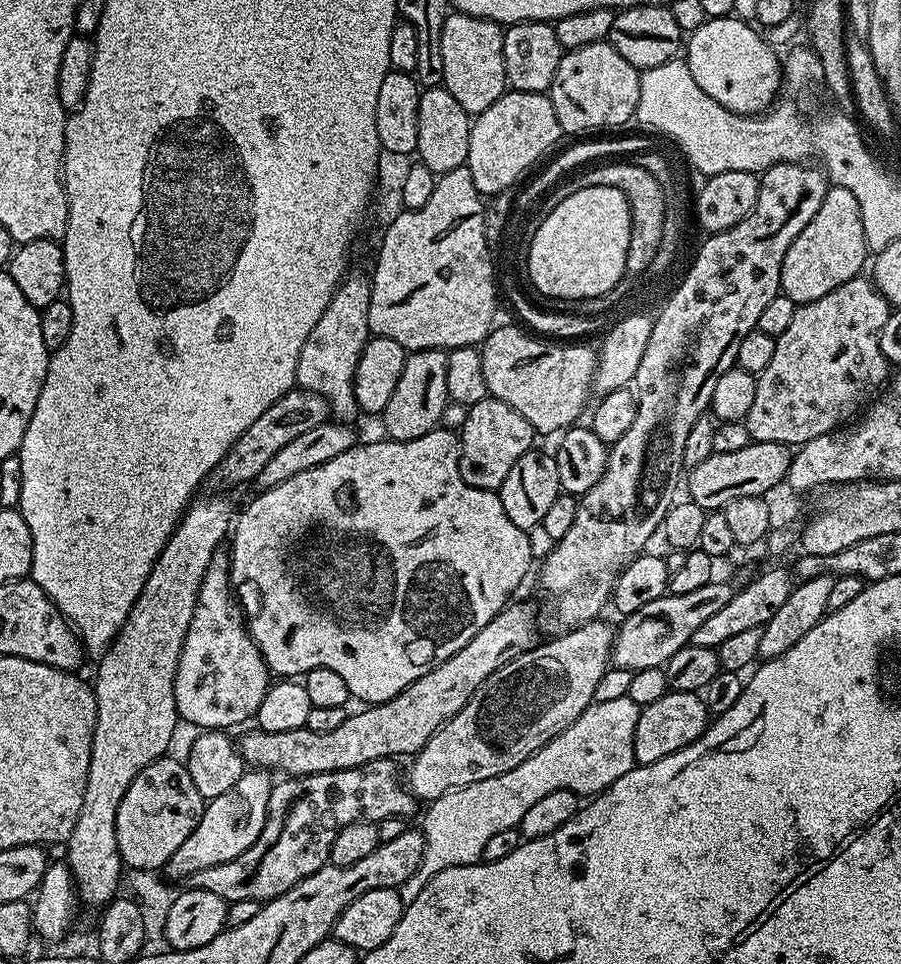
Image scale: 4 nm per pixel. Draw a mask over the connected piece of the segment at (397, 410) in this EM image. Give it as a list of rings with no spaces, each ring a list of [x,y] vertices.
[[[427,348],[409,355],[402,366],[402,378],[394,386],[390,402],[382,413],[384,420],[383,435],[389,440],[413,440],[422,438],[422,434],[432,432],[440,423],[442,410],[450,403],[446,390],[446,362],[448,352],[439,348]]]

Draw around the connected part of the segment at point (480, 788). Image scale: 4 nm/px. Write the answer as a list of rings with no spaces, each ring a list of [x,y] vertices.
[[[629,696],[611,699],[610,702],[594,702],[558,738],[550,738],[542,750],[530,754],[522,766],[514,766],[514,770],[506,770],[506,774],[498,774],[494,778],[482,778],[482,782],[470,782],[470,786],[462,786],[442,794],[437,800],[431,801],[424,812],[424,853],[422,862],[406,882],[398,889],[405,904],[414,902],[418,894],[422,894],[422,886],[434,878],[434,874],[442,874],[450,866],[466,866],[467,864],[479,864],[484,860],[486,842],[499,834],[501,830],[514,828],[520,825],[526,810],[534,806],[546,794],[554,794],[554,790],[570,790],[581,798],[592,798],[604,792],[622,774],[626,774],[631,768],[637,765],[634,754],[634,726],[638,726],[641,705],[636,704]]]

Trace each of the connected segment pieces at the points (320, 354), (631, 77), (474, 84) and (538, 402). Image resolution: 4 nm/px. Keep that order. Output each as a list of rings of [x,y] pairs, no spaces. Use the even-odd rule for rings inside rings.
[[[349,275],[340,281],[340,287],[330,298],[330,306],[322,310],[322,318],[314,322],[314,330],[306,338],[298,354],[296,384],[303,391],[318,394],[328,404],[331,419],[336,422],[352,422],[358,416],[354,398],[354,370],[358,370],[358,358],[368,344],[368,315],[372,285],[367,279]]]
[[[599,40],[590,46],[565,51],[558,62],[550,99],[558,114],[561,133],[592,132],[595,128],[616,128],[636,115],[640,72],[614,46]]]
[[[449,11],[442,22],[443,87],[454,94],[462,110],[479,114],[504,95],[508,79],[506,62],[502,58],[504,28],[492,20],[471,16],[465,12]]]
[[[502,324],[493,327],[479,345],[489,397],[514,406],[514,410],[530,422],[533,433],[560,434],[573,427],[584,407],[585,412],[589,407],[588,391],[592,388],[592,379],[595,381],[598,376],[597,349],[587,348],[584,342],[549,342],[529,334],[523,327]]]

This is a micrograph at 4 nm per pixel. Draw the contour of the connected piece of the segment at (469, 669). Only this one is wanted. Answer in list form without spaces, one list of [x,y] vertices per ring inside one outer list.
[[[509,602],[458,654],[446,658],[432,672],[418,678],[406,690],[381,704],[361,707],[361,712],[345,715],[342,726],[326,734],[314,734],[309,728],[261,732],[251,730],[239,737],[238,747],[245,765],[256,770],[271,770],[285,777],[313,776],[357,768],[371,760],[411,758],[421,752],[430,738],[479,690],[506,662],[536,647],[540,628],[536,625],[536,608],[532,604]]]

